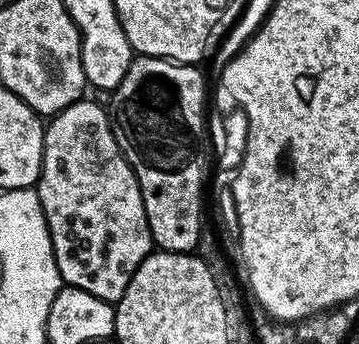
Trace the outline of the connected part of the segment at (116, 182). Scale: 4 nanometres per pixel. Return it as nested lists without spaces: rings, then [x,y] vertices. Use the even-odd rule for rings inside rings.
[[[79,100],[74,102],[68,108],[61,110],[59,114],[53,115],[45,123],[44,133],[42,135],[42,173],[38,176],[36,189],[38,199],[42,205],[42,211],[46,217],[46,223],[48,224],[56,268],[60,272],[63,283],[68,286],[80,288],[84,292],[92,292],[92,296],[96,296],[105,302],[116,304],[124,296],[124,292],[128,288],[128,284],[132,280],[136,268],[140,268],[140,264],[155,249],[155,245],[152,240],[152,232],[148,228],[148,216],[144,212],[144,200],[140,196],[140,184],[136,180],[136,176],[132,172],[128,160],[124,160],[124,156],[120,152],[120,144],[116,144],[116,136],[112,136],[110,115],[107,107],[103,103],[101,106],[98,102],[86,101]]]

